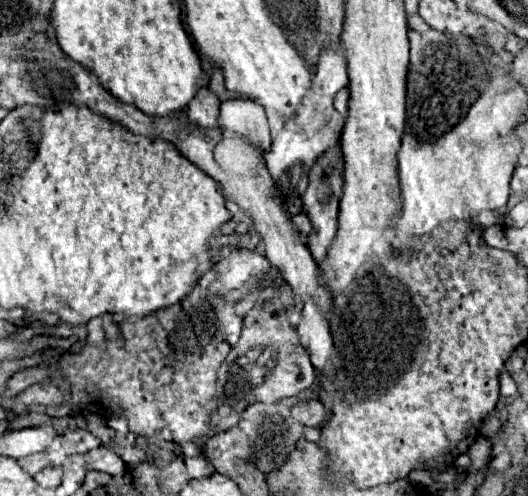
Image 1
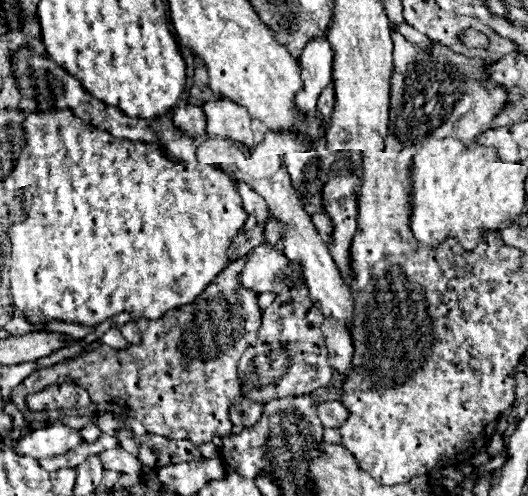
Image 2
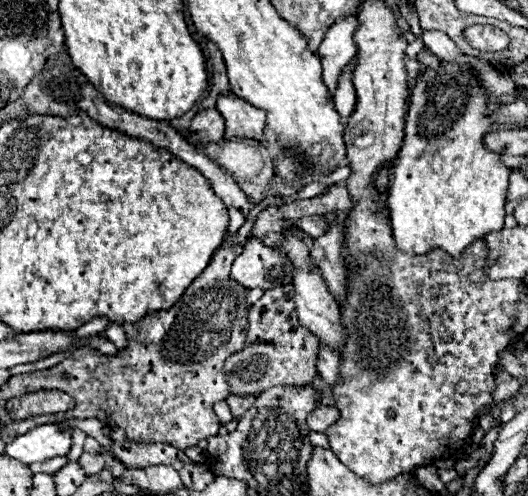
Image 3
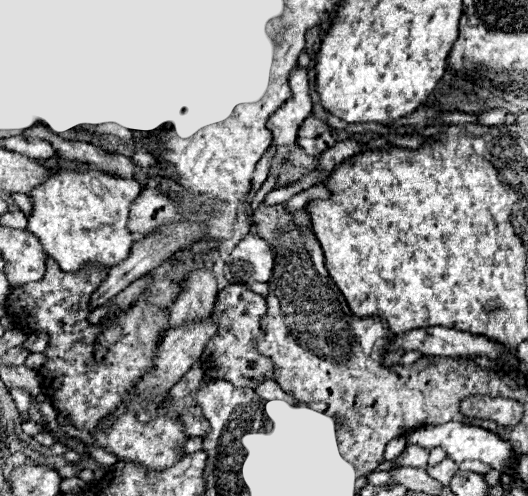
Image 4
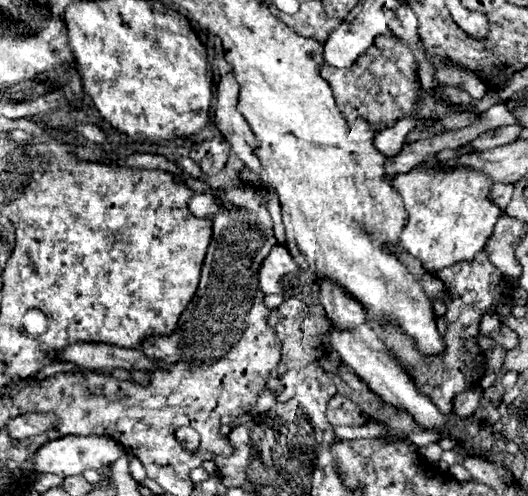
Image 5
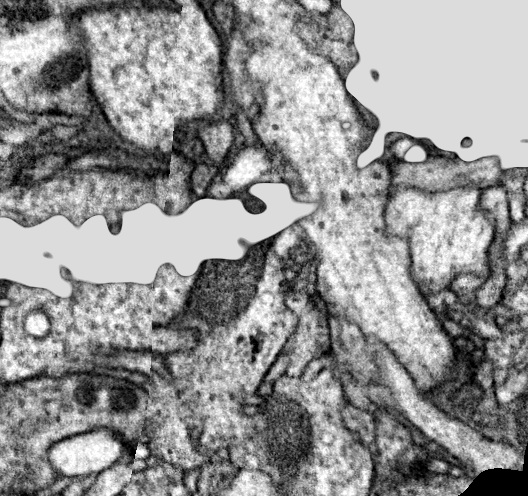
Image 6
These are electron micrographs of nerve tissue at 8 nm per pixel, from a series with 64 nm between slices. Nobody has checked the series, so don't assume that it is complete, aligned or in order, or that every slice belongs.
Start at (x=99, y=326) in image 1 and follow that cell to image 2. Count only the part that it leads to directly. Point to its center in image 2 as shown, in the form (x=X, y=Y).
(x=113, y=338)

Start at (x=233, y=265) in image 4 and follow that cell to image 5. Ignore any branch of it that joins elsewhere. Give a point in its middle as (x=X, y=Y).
(x=279, y=275)

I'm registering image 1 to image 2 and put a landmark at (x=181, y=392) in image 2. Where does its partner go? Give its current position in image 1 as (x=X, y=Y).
(x=164, y=393)

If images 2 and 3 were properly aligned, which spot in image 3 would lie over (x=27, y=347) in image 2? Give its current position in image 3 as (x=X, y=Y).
(x=10, y=348)

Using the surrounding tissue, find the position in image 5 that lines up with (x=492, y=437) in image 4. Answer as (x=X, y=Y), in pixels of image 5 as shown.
(x=33, y=450)

